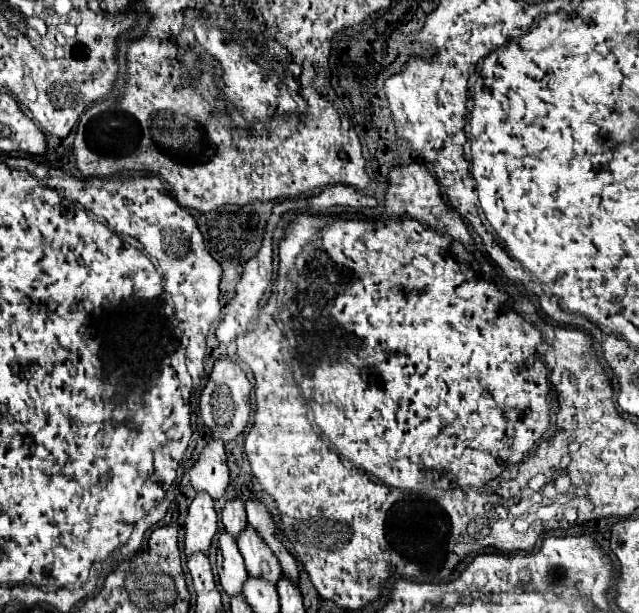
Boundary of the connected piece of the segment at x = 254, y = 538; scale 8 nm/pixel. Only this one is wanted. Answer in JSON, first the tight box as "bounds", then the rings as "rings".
{"bounds":[237,523,281,583],"rings":[[[247,523],[245,529],[237,537],[239,551],[245,559],[247,571],[253,577],[265,577],[267,581],[277,583],[277,577],[281,577],[281,565],[269,545],[261,539],[261,535]]]}

